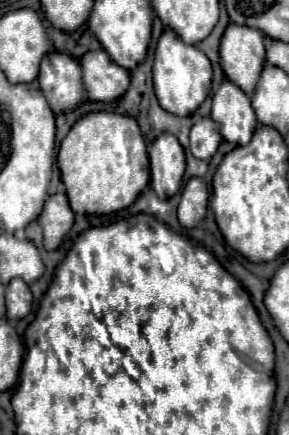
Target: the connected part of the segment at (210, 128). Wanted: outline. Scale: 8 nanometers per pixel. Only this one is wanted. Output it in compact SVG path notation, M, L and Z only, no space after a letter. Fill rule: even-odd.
M210 118L198 120L190 130L190 152L200 160L210 160L218 146L222 142L222 136L218 132L218 124Z

